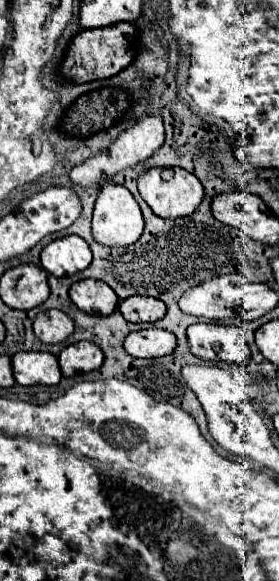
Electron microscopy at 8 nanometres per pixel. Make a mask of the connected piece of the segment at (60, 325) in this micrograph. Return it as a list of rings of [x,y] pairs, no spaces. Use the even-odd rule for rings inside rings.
[[[59,309],[39,313],[33,321],[33,331],[39,341],[47,345],[57,345],[73,333],[73,321]]]

